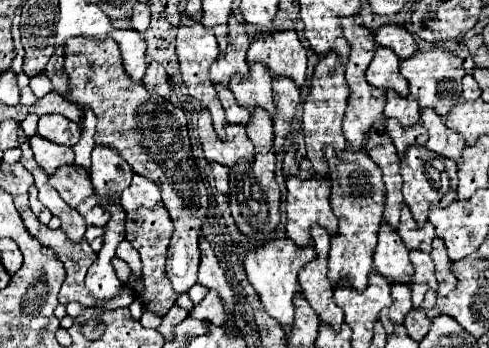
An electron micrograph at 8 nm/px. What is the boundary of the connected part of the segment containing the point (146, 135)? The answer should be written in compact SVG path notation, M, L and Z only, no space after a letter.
M67 39L63 67L69 77L67 99L89 105L97 117L95 141L115 147L135 173L141 173L159 185L163 205L175 225L167 251L167 277L177 295L187 293L189 287L197 283L201 257L199 235L203 219L207 217L209 195L191 153L183 109L157 93L151 93L141 81L133 81L121 65L121 53L113 39Z

